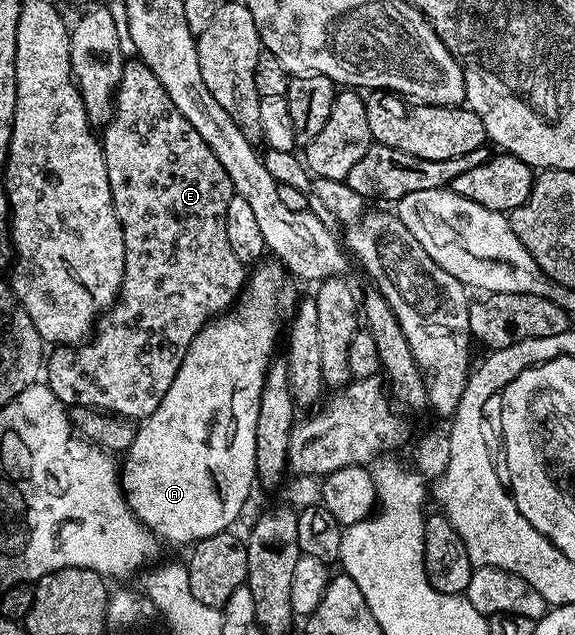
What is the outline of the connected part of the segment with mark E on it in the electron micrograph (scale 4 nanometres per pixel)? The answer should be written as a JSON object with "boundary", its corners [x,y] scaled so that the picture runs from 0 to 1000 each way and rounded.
{"boundary":[[[228,94],[216,101],[210,131],[200,145],[200,172],[193,176],[193,189],[186,192],[176,209],[183,263],[190,269],[190,294],[197,307],[203,345],[221,375],[217,433],[200,479],[174,498],[162,520],[162,529],[143,543],[106,543],[87,551],[78,569],[78,605],[89,611],[92,622],[99,622],[99,628],[110,638],[176,644],[183,650],[198,650],[203,657],[217,657],[242,666],[250,657],[266,654],[280,628],[287,628],[287,616],[294,616],[301,597],[308,597],[308,578],[315,578],[315,565],[322,565],[322,553],[329,553],[336,534],[358,515],[362,506],[372,506],[381,494],[395,491],[416,472],[433,430],[412,408],[412,402],[405,402],[405,394],[398,389],[398,375],[391,370],[391,332],[398,332],[398,313],[405,307],[402,283],[391,263],[384,263],[363,225],[357,225],[357,219],[350,219],[350,213],[336,206],[336,194],[329,194],[329,187],[322,187],[322,181],[315,181],[315,175],[301,169],[301,156],[294,156],[287,137],[280,137],[280,124],[266,118],[266,112],[250,96]]]}

